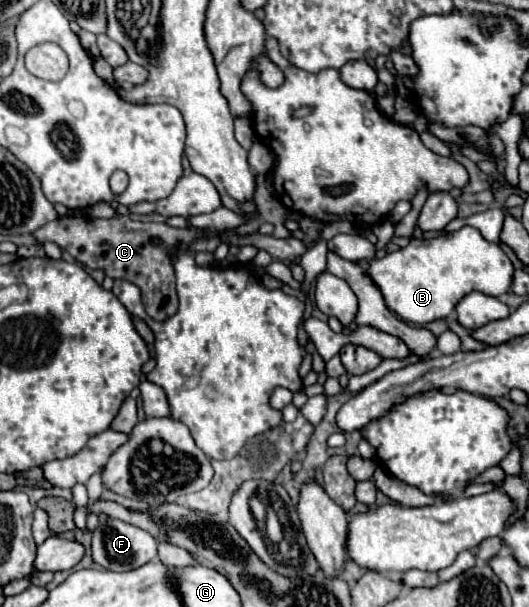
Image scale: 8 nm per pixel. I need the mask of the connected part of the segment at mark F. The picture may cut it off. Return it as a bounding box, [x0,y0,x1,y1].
[91,516,157,572]

